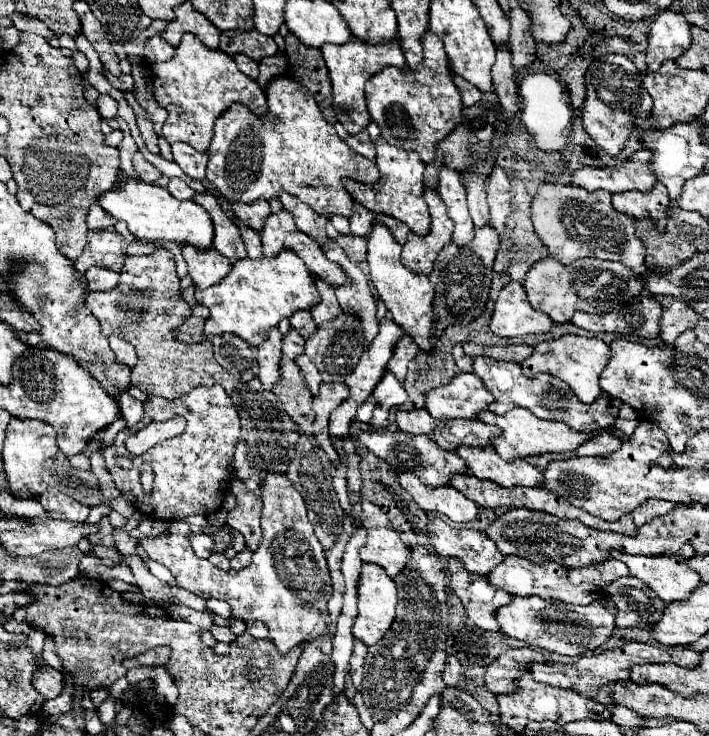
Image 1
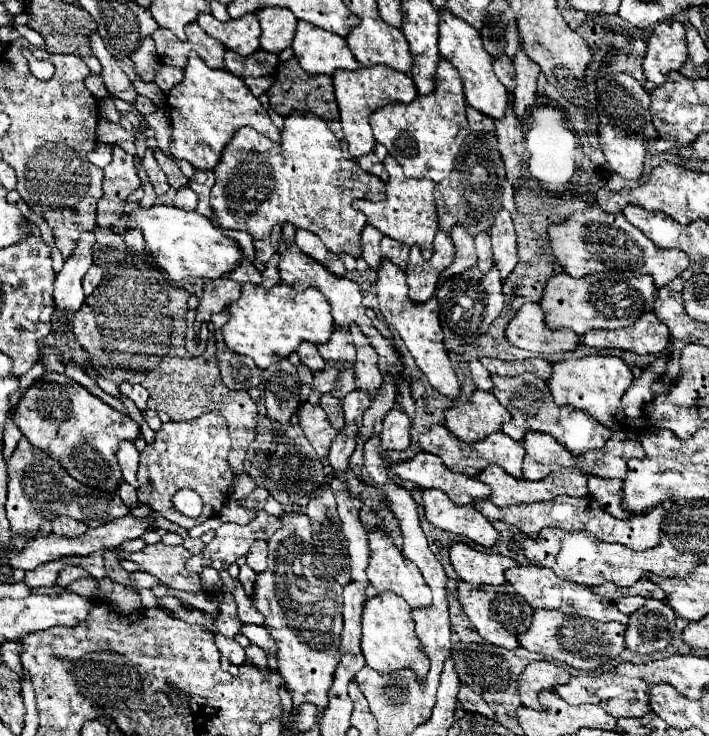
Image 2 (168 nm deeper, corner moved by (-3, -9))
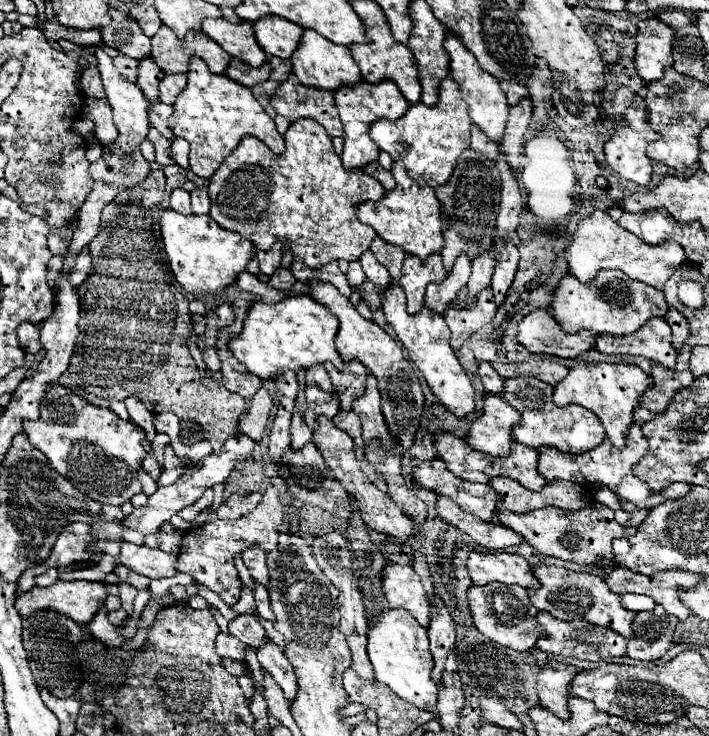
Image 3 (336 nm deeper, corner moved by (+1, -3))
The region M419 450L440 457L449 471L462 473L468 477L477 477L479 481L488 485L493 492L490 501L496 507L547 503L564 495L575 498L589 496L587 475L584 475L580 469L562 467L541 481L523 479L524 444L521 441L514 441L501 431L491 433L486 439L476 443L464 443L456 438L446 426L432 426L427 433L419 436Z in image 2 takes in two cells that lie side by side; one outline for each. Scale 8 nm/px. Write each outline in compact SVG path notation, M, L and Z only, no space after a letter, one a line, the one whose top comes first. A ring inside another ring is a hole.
M432 426L427 433L419 436L419 450L440 457L449 471L462 473L468 477L478 478L478 474L486 467L497 466L504 469L508 475L512 475L516 479L523 479L524 444L521 441L514 441L501 431L491 433L486 439L476 443L464 443L456 438L446 426Z
M489 466L478 474L477 479L492 489L493 494L490 501L500 508L530 503L547 503L558 498L558 496L564 495L575 498L589 496L587 475L576 468L562 467L541 479L541 481L527 481L527 479L516 479L512 475L508 475L500 467Z

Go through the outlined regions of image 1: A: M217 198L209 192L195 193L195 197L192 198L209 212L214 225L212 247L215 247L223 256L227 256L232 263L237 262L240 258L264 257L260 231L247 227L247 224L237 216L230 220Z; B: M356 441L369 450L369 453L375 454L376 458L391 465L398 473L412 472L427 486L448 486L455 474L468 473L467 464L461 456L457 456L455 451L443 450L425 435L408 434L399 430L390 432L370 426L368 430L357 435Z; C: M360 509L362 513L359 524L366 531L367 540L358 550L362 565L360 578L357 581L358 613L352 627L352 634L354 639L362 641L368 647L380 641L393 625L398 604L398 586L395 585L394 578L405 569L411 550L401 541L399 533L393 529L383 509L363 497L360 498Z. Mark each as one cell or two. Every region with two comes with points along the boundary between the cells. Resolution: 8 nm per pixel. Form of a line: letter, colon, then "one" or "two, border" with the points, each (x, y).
A: two, border (231, 221), (238, 228), (247, 256)
B: one
C: two, border (362, 563), (371, 561), (379, 565), (393, 579)

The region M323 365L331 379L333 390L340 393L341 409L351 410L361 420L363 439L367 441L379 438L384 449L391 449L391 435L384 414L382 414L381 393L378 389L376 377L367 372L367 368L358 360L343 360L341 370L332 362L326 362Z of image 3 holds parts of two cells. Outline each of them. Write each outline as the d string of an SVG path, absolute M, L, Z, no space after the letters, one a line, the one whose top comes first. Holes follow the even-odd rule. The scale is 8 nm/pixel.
M343 360L343 368L339 370L332 362L323 364L333 386L340 393L341 409L352 410L352 400L360 397L365 388L367 368L358 360Z
M366 372L365 388L360 397L352 400L351 410L361 420L364 440L379 438L384 449L391 449L391 435L381 407L381 393L372 373Z

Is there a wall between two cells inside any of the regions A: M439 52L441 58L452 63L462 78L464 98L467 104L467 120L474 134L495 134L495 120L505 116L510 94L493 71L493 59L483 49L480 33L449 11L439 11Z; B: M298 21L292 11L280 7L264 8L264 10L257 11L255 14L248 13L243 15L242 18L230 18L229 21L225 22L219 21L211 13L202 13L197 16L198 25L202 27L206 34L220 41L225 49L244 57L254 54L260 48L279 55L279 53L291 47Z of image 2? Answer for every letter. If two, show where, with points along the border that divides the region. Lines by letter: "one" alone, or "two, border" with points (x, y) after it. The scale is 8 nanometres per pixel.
A: two, border (467, 106), (475, 108), (494, 120)
B: two, border (255, 13), (260, 30), (259, 44), (261, 47)

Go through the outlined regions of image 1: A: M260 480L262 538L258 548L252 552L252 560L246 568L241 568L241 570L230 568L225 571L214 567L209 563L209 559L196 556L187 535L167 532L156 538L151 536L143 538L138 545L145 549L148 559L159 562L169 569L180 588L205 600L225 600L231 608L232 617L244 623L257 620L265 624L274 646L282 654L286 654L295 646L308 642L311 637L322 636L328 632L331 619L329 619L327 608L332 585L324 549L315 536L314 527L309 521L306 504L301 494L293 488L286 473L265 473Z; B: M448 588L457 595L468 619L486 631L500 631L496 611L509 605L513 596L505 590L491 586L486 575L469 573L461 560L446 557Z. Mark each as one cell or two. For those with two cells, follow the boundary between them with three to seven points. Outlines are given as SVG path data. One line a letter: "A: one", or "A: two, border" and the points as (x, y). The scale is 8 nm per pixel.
A: one
B: one

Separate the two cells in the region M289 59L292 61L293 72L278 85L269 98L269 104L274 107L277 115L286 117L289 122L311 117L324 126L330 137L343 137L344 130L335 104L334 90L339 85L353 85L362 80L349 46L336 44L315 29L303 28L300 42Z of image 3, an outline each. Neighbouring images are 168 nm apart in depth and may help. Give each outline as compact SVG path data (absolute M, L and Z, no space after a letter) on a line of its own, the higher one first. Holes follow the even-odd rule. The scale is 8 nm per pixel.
M303 28L300 42L289 59L292 61L294 75L298 77L300 83L309 87L334 92L339 85L353 85L362 80L362 74L349 46L336 44L312 28Z
M294 72L282 81L269 98L274 111L286 117L289 122L298 118L311 117L324 126L330 137L343 137L343 125L340 122L335 104L334 92L328 89L303 85Z

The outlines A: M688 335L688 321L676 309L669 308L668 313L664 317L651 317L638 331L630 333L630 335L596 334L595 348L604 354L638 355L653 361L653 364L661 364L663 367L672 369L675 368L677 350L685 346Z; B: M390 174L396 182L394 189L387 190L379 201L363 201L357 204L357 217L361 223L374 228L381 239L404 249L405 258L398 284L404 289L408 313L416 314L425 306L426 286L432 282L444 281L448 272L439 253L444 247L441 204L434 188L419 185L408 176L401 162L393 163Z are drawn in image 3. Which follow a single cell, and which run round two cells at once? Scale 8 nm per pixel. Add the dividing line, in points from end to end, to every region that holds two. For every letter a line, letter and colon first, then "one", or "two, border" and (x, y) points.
A: two, border (664, 317), (671, 330), (672, 342), (678, 347)
B: two, border (438, 252), (432, 252), (424, 260), (409, 252), (405, 254)

